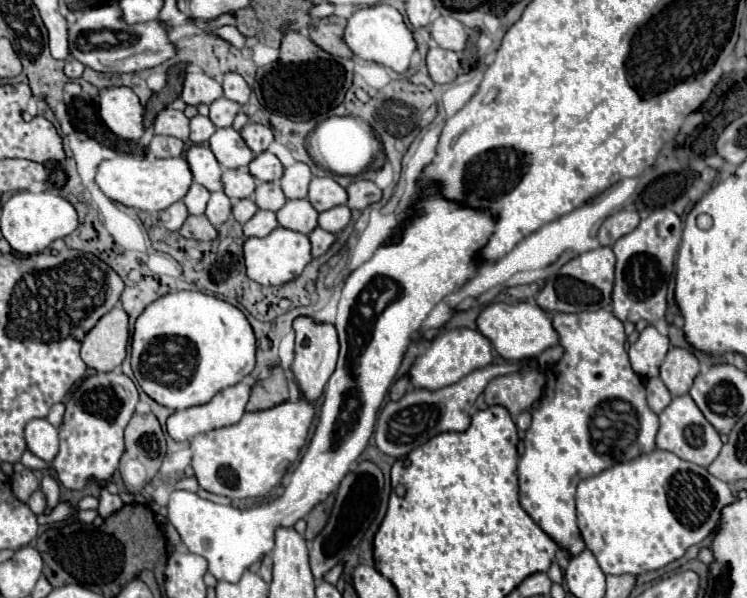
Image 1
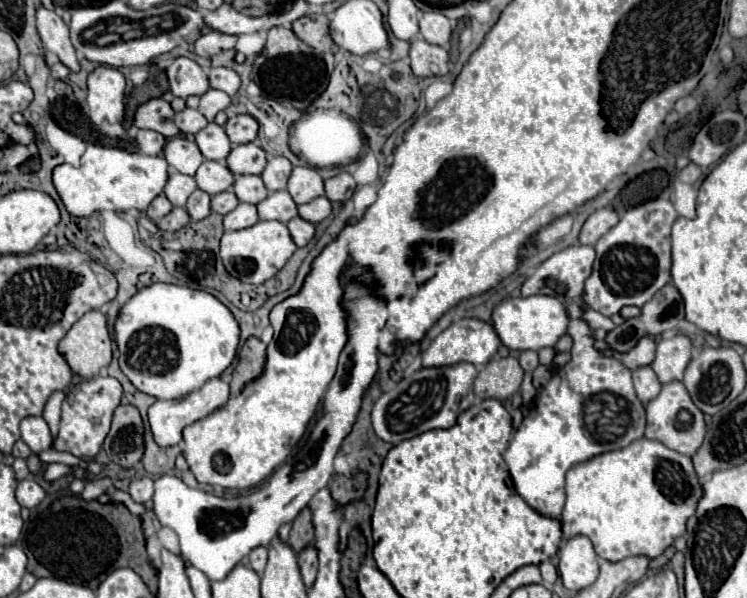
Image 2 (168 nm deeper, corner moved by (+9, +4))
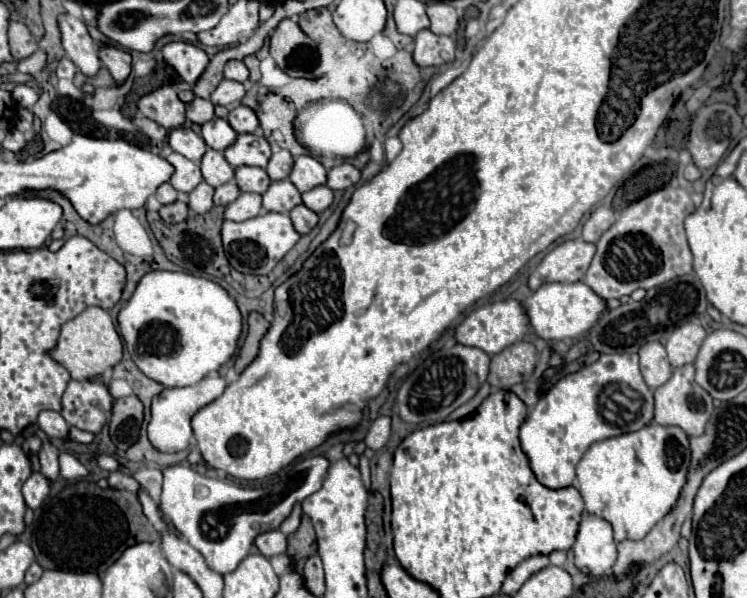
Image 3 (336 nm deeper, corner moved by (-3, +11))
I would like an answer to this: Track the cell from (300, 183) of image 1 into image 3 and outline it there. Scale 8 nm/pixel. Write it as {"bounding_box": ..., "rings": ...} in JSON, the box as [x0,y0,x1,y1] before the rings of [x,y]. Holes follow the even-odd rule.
{"bounding_box":[266,150,294,180],"rings":[[[276,150],[266,166],[266,172],[268,172],[270,180],[282,180],[282,178],[290,176],[292,164],[294,164],[294,158],[288,150]]]}

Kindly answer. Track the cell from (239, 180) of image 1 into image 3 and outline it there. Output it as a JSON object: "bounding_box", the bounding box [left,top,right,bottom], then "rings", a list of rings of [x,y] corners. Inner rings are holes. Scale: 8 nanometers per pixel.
{"bounding_box":[200,148,234,188],"rings":[[[208,148],[206,154],[202,156],[200,170],[202,170],[204,180],[214,188],[222,186],[234,178],[234,168],[224,160],[224,154],[218,150],[212,150],[212,148]]]}

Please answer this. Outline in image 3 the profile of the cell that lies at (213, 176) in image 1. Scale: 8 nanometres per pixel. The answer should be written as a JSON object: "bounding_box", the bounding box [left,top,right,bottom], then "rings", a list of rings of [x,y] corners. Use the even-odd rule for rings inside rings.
{"bounding_box":[168,128,206,162],"rings":[[[174,128],[168,132],[168,144],[174,152],[186,156],[192,162],[200,162],[200,158],[206,152],[206,144],[200,134],[196,134],[192,128]]]}

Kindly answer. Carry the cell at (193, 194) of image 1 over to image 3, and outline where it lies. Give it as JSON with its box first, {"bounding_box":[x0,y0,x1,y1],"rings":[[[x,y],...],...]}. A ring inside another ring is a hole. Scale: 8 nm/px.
{"bounding_box":[166,152,202,194],"rings":[[[172,152],[170,156],[166,156],[166,160],[174,166],[174,174],[170,176],[170,184],[178,192],[188,194],[202,182],[202,172],[200,172],[200,166],[196,162],[180,156],[178,152]]]}

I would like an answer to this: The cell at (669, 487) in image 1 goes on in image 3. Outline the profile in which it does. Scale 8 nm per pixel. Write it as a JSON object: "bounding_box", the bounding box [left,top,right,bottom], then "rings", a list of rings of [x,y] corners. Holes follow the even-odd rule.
{"bounding_box":[574,424,688,542],"rings":[[[648,424],[636,432],[592,444],[576,466],[574,486],[584,498],[586,512],[612,524],[616,542],[640,540],[670,512],[678,500],[686,482],[688,462],[688,436],[682,428]]]}

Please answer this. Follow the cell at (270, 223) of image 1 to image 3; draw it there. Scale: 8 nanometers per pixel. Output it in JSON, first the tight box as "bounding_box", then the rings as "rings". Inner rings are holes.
{"bounding_box":[224,194,262,222],"rings":[[[240,194],[232,204],[226,206],[224,218],[242,222],[248,218],[254,218],[262,212],[262,196],[260,194]]]}

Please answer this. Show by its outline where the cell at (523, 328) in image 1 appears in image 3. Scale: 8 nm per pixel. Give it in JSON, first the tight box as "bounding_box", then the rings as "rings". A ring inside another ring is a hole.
{"bounding_box":[524,282,608,340],"rings":[[[584,282],[542,284],[528,300],[524,300],[524,306],[528,310],[528,318],[534,332],[544,340],[578,338],[586,334],[608,308],[606,300],[596,296],[596,292],[592,292],[592,288],[588,288],[588,284]]]}

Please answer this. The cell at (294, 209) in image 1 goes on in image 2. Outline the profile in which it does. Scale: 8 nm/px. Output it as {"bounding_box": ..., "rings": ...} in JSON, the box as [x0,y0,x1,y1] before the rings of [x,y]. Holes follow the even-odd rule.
{"bounding_box":[256,191,298,223],"rings":[[[274,191],[256,207],[258,207],[258,217],[264,221],[274,219],[274,221],[288,223],[290,219],[298,217],[298,205],[288,195],[288,191]]]}

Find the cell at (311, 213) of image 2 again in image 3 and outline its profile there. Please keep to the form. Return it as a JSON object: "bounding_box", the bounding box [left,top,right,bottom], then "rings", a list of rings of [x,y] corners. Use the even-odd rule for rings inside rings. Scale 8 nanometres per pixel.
{"bounding_box":[302,186,334,212],"rings":[[[316,186],[302,194],[302,204],[314,212],[322,212],[332,204],[332,198],[334,198],[334,194],[328,186]]]}

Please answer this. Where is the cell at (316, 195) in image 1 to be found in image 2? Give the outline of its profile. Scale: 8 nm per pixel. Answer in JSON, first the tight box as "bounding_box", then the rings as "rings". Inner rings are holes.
{"bounding_box":[288,167,324,205],"rings":[[[294,167],[288,179],[288,191],[298,205],[310,203],[324,195],[324,179],[312,167]]]}

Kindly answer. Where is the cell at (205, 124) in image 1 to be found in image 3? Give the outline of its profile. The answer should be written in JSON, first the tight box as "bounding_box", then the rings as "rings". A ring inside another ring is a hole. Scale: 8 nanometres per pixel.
{"bounding_box":[186,98,214,124],"rings":[[[194,98],[190,104],[186,104],[186,118],[190,118],[194,124],[204,124],[214,118],[214,104],[204,98]]]}

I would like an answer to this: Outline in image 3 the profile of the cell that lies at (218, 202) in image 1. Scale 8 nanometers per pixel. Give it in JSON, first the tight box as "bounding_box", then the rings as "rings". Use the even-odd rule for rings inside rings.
{"bounding_box":[188,182,214,214],"rings":[[[200,182],[190,194],[188,194],[188,208],[196,214],[204,214],[208,212],[214,204],[212,204],[212,194],[214,194],[214,188],[206,182]]]}

